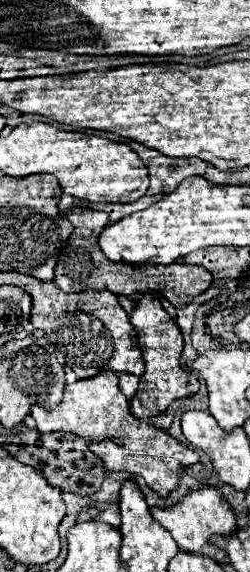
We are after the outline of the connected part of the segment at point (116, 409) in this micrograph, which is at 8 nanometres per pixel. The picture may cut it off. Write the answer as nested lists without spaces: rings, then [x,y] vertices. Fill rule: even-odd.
[[[108,369],[90,379],[78,379],[76,383],[66,385],[60,405],[56,405],[54,409],[34,405],[30,409],[30,415],[36,419],[40,433],[70,431],[82,435],[88,441],[98,439],[98,443],[90,445],[90,451],[94,451],[104,461],[106,469],[140,475],[146,485],[152,487],[160,497],[166,497],[178,485],[180,473],[184,473],[186,467],[194,465],[200,459],[194,449],[178,443],[166,431],[154,427],[146,419],[134,417],[130,413],[128,399],[118,387],[118,373]],[[114,439],[118,439],[120,443],[112,445],[110,441]]]

